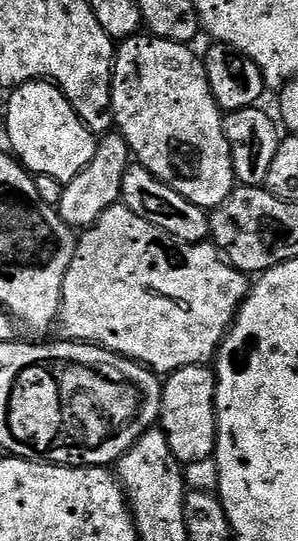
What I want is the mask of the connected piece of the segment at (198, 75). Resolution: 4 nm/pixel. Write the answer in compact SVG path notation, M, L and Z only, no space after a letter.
M154 36L122 39L115 52L115 67L111 73L111 113L118 133L129 144L138 165L173 187L181 196L204 208L220 206L231 195L237 183L229 140L225 136L224 111L215 102L209 88L207 68L202 57L191 51L190 45L170 42Z

